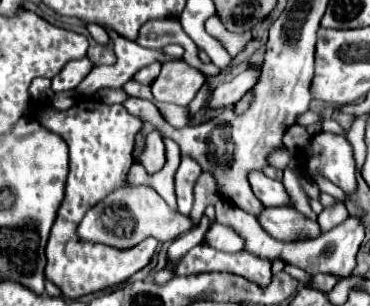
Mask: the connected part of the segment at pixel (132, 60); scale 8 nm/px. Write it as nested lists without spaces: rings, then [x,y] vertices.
[[[109,31],[109,35],[115,41],[117,63],[111,67],[99,65],[99,67],[91,69],[91,73],[77,87],[77,91],[85,97],[95,97],[97,91],[105,89],[105,87],[123,87],[127,81],[131,81],[131,77],[137,73],[137,69],[141,69],[153,61],[157,61],[157,63],[179,61],[177,57],[171,57],[161,49],[145,49],[145,47],[137,45],[135,41],[119,37],[113,31]]]

